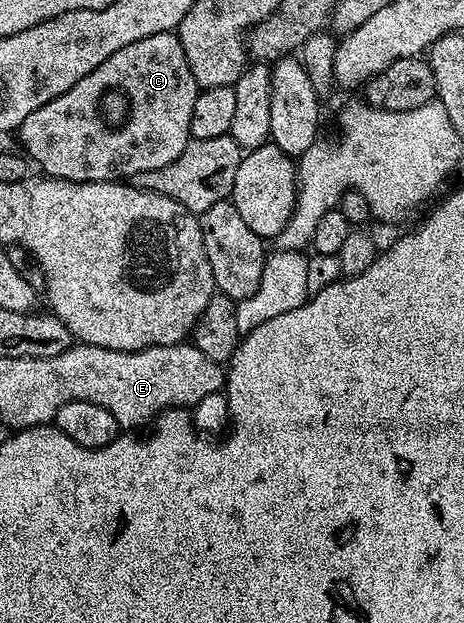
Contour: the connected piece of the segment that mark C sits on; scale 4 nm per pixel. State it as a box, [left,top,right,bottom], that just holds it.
[19,32,198,184]

